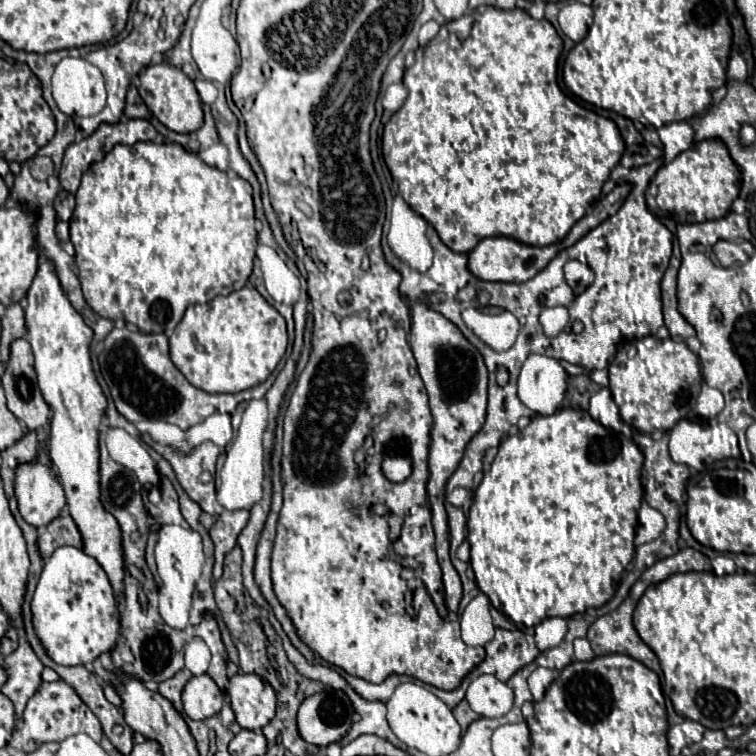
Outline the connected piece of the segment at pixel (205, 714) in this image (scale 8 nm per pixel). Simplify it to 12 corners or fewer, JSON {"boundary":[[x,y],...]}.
{"boundary":[[192,676],[182,690],[184,712],[206,720],[224,694],[208,676]]}

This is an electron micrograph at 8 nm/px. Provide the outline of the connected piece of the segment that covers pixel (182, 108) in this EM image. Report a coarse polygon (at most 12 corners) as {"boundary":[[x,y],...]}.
{"boundary":[[168,62],[140,74],[140,96],[170,130],[204,124],[194,82]]}

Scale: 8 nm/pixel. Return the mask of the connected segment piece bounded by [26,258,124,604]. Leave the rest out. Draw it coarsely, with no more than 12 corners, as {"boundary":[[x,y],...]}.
{"boundary":[[38,260],[26,338],[50,460],[82,550],[122,604],[122,532],[100,502],[108,402],[92,330]]}

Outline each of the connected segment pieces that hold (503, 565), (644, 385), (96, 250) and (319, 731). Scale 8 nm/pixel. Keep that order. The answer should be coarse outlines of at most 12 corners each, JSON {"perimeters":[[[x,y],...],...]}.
{"perimeters":[[[584,410],[506,436],[470,566],[516,624],[600,608],[642,456]],[[646,336],[610,360],[620,418],[668,432],[700,394],[698,356]],[[116,144],[70,238],[90,308],[172,332],[252,274],[252,186]],[[342,690],[306,698],[298,734],[316,746],[346,736],[354,708]]]}

